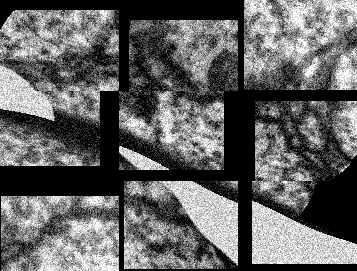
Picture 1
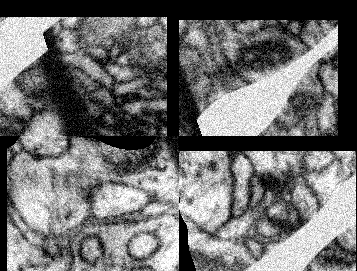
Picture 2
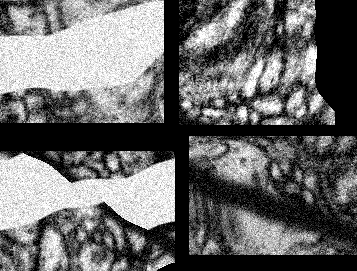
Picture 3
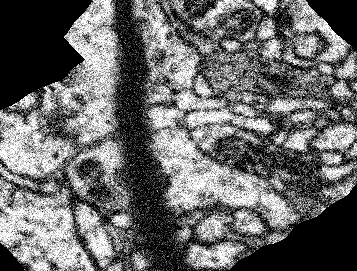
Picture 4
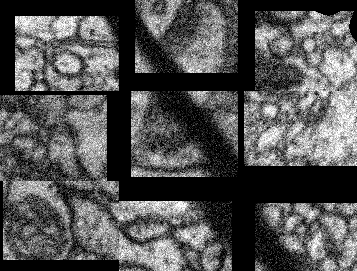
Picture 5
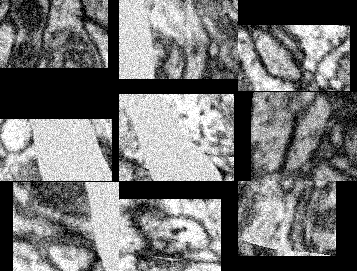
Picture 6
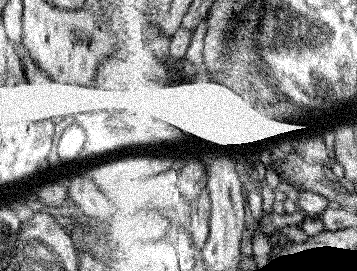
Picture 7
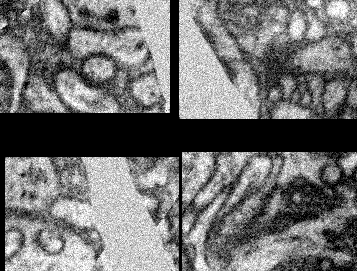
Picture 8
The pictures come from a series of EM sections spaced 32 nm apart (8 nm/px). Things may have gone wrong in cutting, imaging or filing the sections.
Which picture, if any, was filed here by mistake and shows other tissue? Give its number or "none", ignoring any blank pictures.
1

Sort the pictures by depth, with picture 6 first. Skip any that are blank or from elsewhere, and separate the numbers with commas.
6, 4, 2, 5, 7, 8, 3

